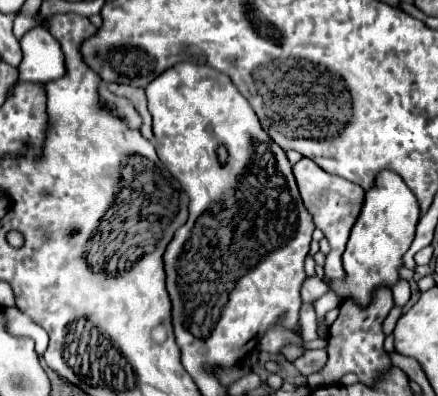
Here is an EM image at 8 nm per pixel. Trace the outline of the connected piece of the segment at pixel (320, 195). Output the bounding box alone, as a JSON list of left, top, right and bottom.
[294,158,364,278]

